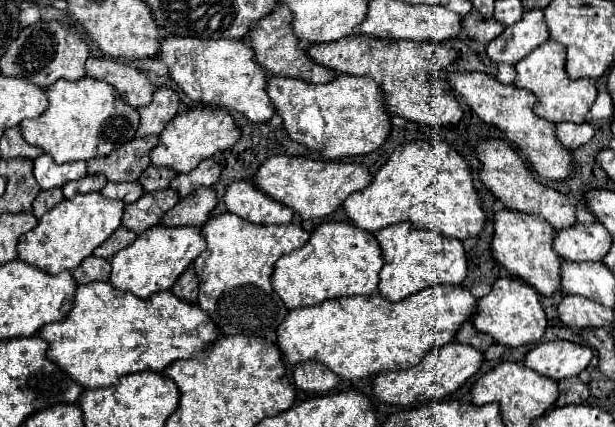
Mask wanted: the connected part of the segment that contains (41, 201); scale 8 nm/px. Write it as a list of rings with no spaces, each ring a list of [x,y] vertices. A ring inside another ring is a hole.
[[[48,189],[48,191],[40,191],[38,193],[38,197],[34,199],[34,203],[32,203],[32,207],[34,207],[34,215],[40,219],[46,211],[50,211],[52,207],[56,207],[60,201],[64,199],[64,195],[62,195],[62,189]]]

